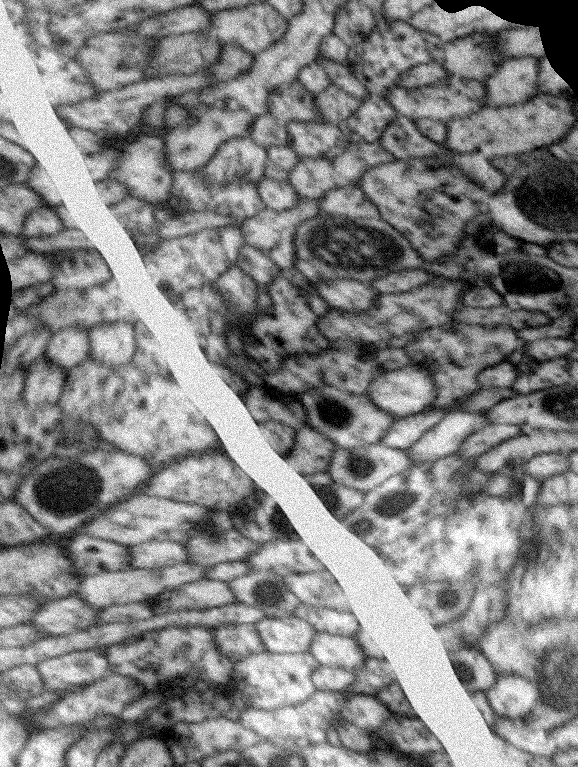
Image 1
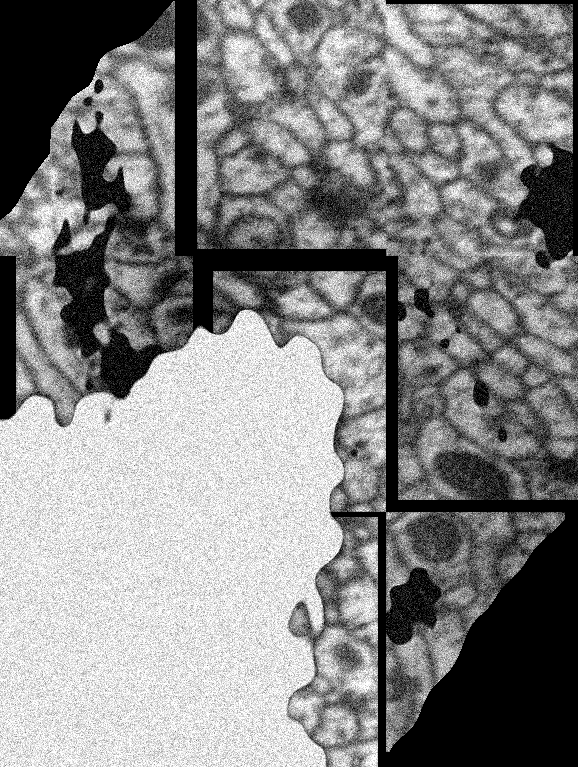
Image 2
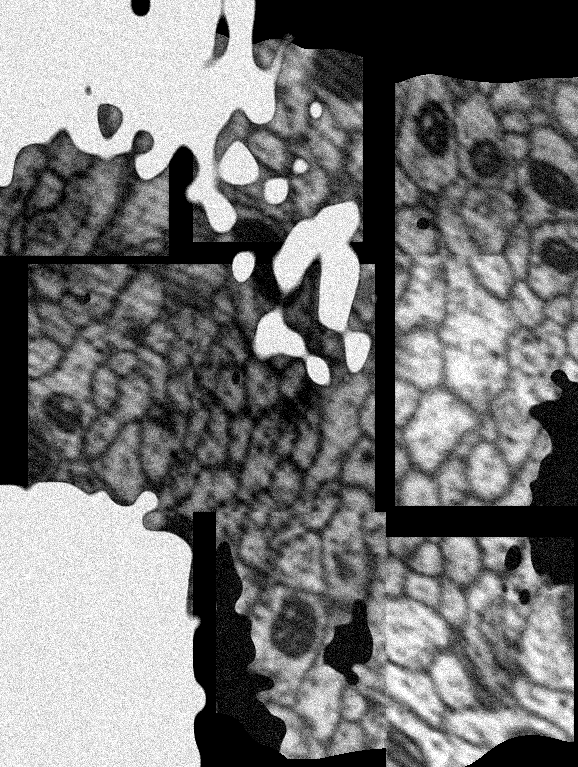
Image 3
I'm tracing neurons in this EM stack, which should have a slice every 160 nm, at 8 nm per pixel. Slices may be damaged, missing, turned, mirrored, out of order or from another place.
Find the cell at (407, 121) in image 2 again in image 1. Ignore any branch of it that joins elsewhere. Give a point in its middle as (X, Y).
(293, 635)

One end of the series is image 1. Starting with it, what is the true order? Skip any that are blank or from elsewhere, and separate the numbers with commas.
1, 2, 3

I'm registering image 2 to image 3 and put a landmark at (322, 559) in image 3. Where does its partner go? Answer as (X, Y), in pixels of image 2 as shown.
(439, 478)

